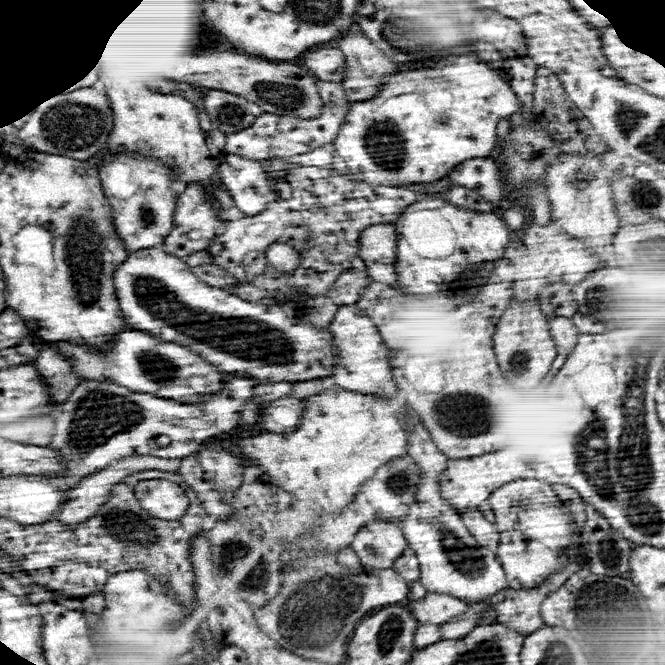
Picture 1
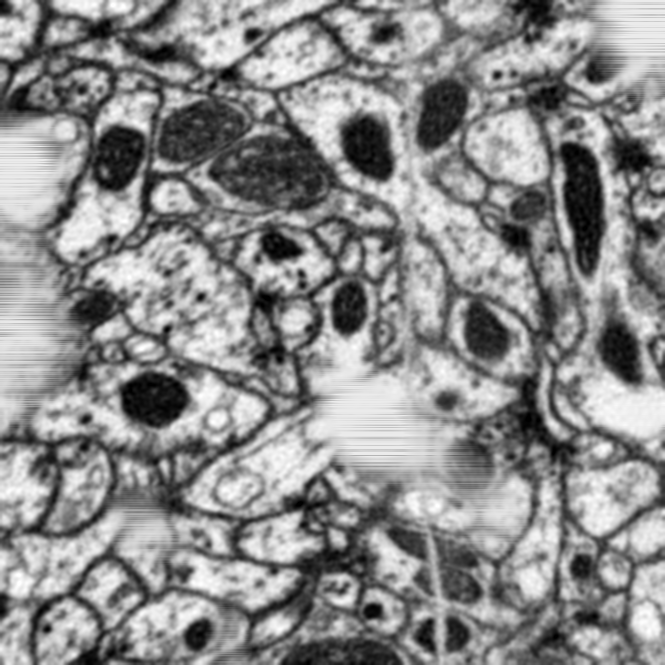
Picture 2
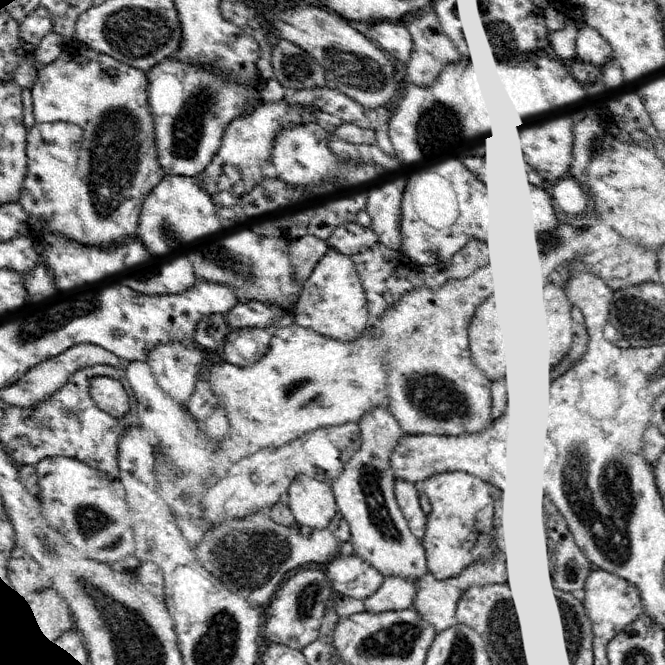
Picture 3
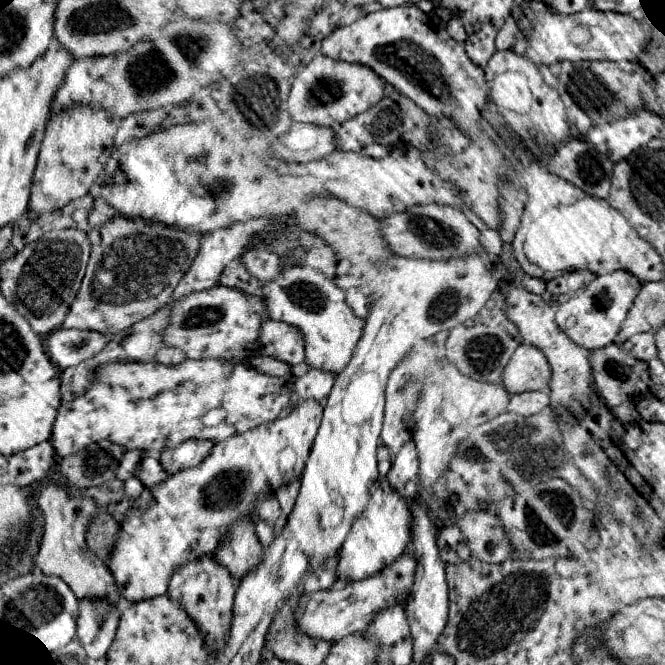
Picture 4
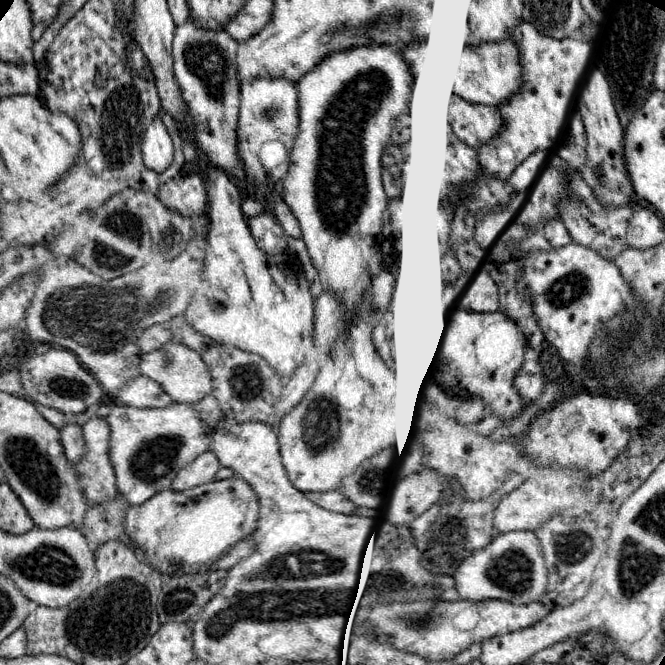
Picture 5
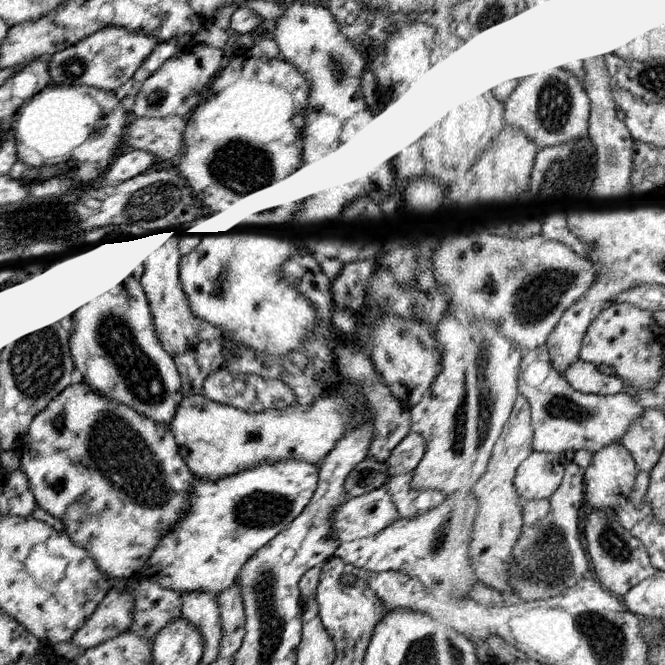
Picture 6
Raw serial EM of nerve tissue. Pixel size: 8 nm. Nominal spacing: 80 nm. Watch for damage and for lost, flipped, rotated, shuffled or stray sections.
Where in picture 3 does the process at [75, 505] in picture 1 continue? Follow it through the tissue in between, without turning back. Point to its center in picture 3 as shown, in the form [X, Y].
[38, 383]

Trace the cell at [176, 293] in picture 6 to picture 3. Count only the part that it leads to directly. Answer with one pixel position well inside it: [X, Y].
[246, 143]

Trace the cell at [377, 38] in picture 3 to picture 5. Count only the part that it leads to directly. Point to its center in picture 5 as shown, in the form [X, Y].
[647, 229]

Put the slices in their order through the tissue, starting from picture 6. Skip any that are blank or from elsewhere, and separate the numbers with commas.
6, 3, 1, 5, 4, 2

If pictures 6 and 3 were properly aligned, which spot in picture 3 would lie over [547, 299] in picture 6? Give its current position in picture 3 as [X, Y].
[446, 411]

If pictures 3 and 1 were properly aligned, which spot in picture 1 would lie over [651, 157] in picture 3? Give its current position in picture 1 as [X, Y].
[590, 149]

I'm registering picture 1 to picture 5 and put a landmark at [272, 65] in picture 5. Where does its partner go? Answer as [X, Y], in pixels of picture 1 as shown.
[116, 353]

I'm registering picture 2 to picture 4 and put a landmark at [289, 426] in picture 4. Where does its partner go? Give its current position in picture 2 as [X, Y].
[237, 395]

